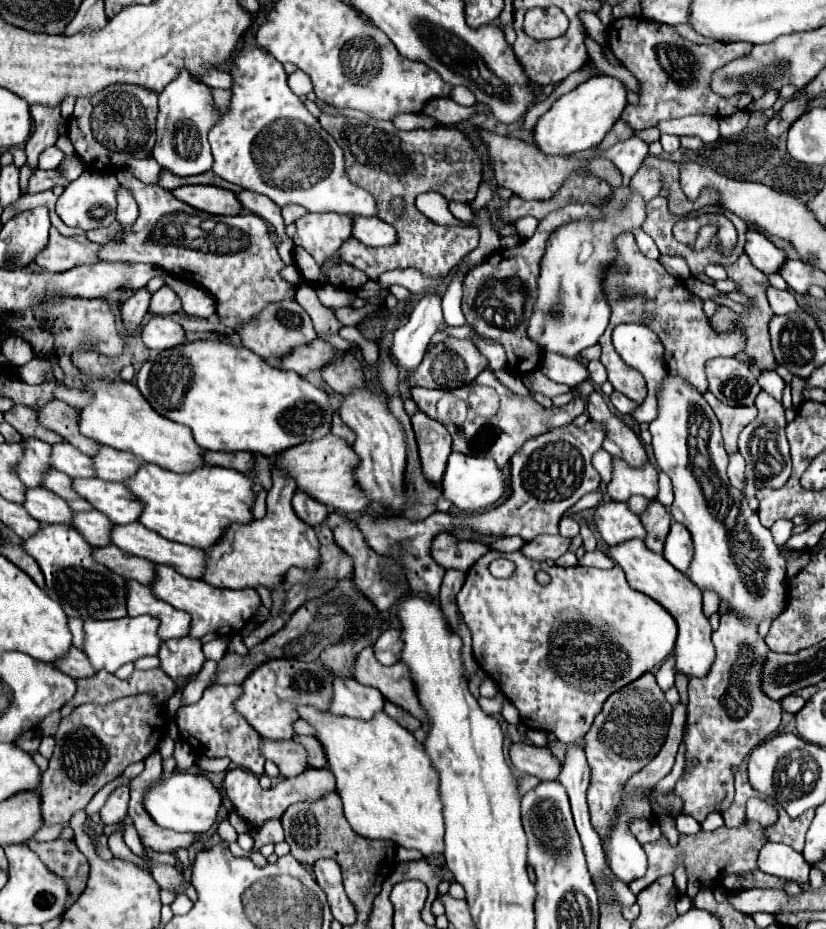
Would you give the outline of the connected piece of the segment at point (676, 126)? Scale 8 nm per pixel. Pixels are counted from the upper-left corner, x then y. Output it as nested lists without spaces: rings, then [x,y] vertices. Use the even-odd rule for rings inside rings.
[[[689,115],[683,119],[669,119],[659,123],[661,133],[671,133],[671,135],[697,135],[705,143],[713,143],[719,139],[719,123],[717,117],[709,115]]]

